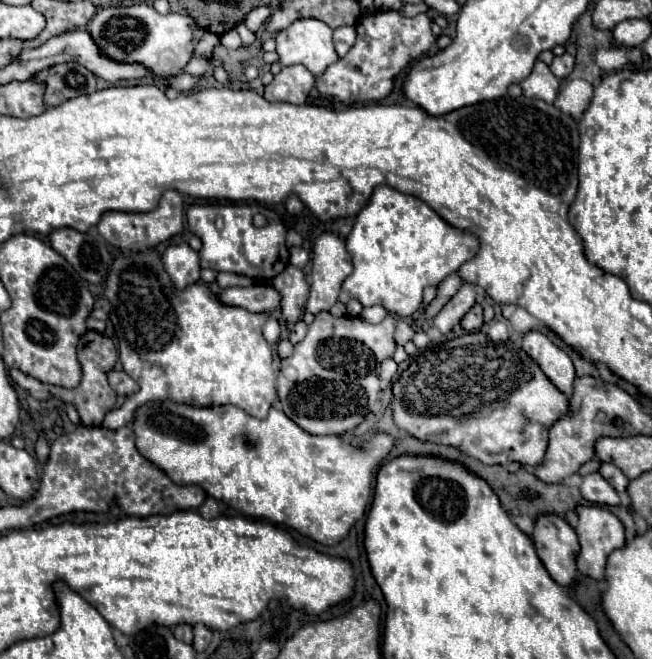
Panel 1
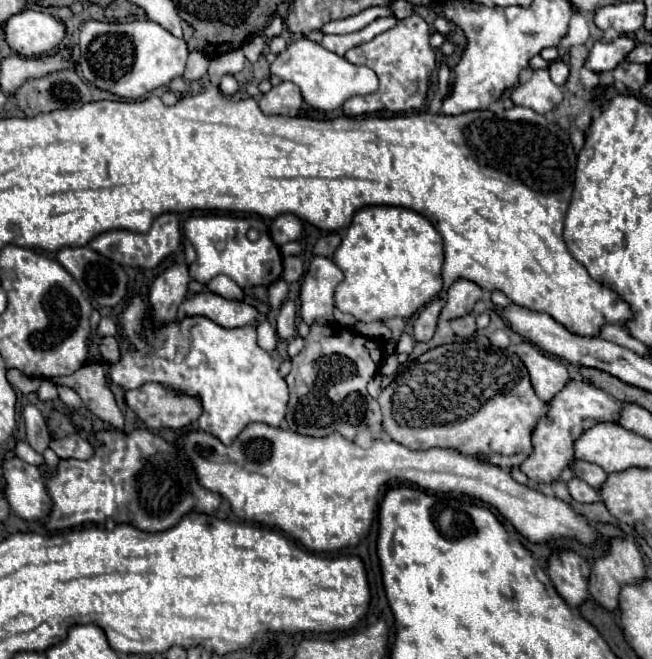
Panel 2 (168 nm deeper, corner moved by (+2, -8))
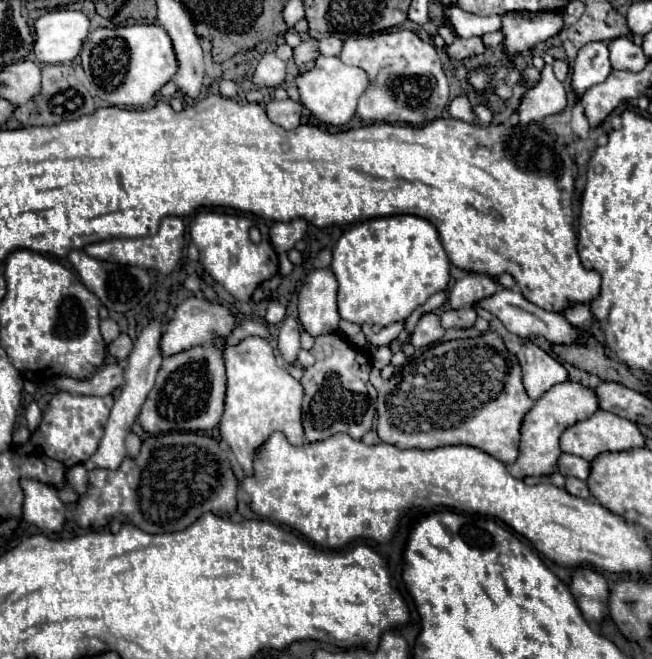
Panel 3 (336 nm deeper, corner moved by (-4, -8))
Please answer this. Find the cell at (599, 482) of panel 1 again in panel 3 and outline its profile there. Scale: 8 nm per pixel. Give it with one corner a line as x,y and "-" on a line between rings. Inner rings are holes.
567,477
565,489
567,489
571,495
575,495
575,497
583,497
583,499
589,499
589,497
591,497
591,491
589,491
587,483
581,481
581,479
575,479
575,477

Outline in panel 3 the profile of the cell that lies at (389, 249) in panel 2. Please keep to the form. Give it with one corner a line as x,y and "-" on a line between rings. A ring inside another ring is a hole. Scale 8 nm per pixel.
417,215
373,217
353,225
333,249
331,271
339,281
339,315
351,323
391,325
403,321
449,283
449,259
433,223

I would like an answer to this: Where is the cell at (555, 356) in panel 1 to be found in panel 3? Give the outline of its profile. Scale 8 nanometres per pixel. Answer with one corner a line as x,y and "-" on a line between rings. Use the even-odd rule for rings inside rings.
531,341
523,343
517,359
523,371
523,385
531,399
539,399
553,385
559,385
569,377
567,369
555,357

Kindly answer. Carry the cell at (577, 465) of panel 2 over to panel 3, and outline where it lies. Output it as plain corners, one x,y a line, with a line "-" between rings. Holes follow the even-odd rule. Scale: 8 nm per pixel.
563,453
563,455
559,457
559,471
561,471
565,477
573,475
573,477
585,481
585,479
589,477
589,469
591,469
591,463
589,463
587,459
583,459
583,457
567,455
567,453

